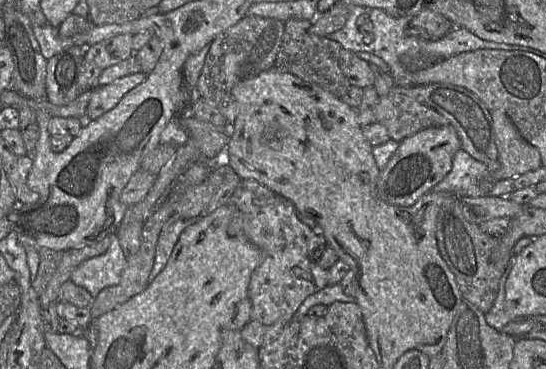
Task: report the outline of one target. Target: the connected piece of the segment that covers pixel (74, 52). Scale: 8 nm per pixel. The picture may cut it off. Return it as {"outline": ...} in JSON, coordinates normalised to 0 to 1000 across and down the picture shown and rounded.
{"outline":[[[134,122],[86,163],[82,236],[92,279],[123,285],[148,255],[141,214],[156,130]]]}

